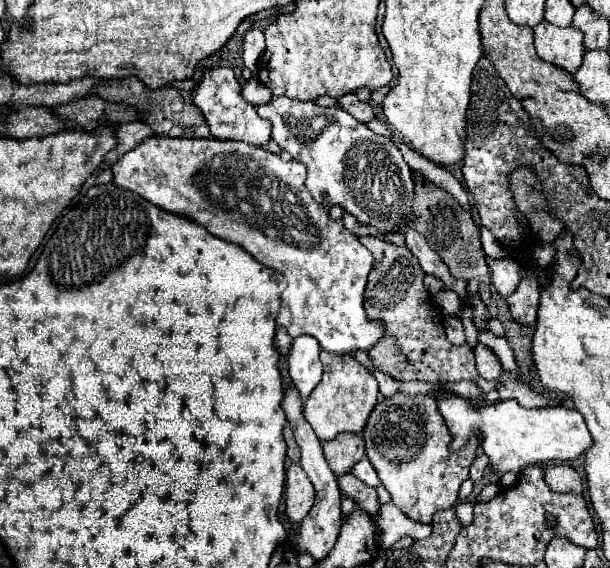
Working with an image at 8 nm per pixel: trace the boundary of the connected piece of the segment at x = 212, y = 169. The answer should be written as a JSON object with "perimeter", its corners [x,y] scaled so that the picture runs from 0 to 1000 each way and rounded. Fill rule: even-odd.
{"perimeter":[[[251,238],[251,241],[238,245],[238,248],[231,248],[221,262],[215,262],[205,273],[195,276],[195,283],[185,290],[185,312],[189,312],[185,315],[189,326],[231,343],[234,350],[261,361],[270,371],[313,382],[326,396],[339,400],[339,407],[346,407],[349,414],[366,417],[372,424],[382,424],[389,431],[395,431],[398,438],[405,438],[425,463],[431,463],[431,467],[438,467],[438,470],[444,470],[451,477],[461,477],[467,484],[467,491],[470,491],[470,509],[467,509],[467,519],[461,519],[461,544],[457,544],[457,555],[454,555],[454,572],[464,572],[477,593],[510,590],[510,593],[516,593],[523,600],[526,614],[533,614],[533,618],[539,618],[546,625],[582,625],[585,618],[605,621],[631,593],[631,569],[598,558],[602,551],[598,551],[598,540],[595,540],[595,516],[598,516],[598,505],[602,505],[602,488],[605,488],[608,467],[611,467],[608,442],[598,438],[589,428],[589,421],[566,403],[562,389],[549,389],[549,386],[539,382],[536,361],[523,361],[507,343],[507,336],[500,329],[500,298],[497,298],[497,290],[490,290],[490,283],[464,280],[454,269],[444,269],[444,266],[438,266],[431,259],[408,255],[408,252],[398,252],[398,248],[379,248],[379,245],[366,248],[366,245],[349,245],[349,241],[346,245],[326,245],[326,241],[261,241],[261,238]]]}

